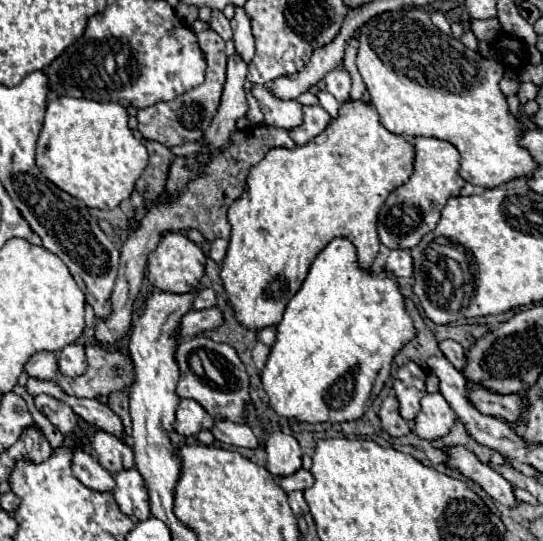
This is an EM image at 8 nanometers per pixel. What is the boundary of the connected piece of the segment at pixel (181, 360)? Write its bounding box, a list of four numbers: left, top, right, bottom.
[176,335,250,423]

